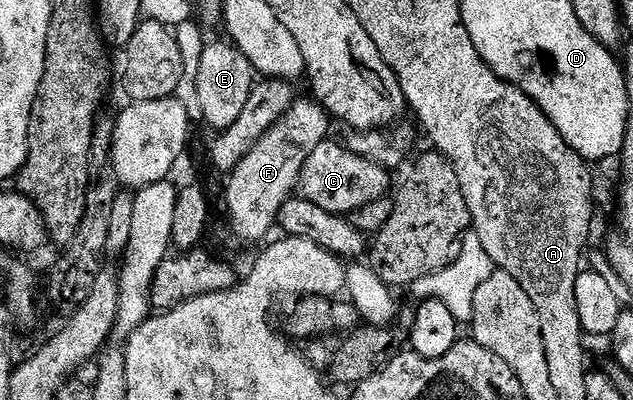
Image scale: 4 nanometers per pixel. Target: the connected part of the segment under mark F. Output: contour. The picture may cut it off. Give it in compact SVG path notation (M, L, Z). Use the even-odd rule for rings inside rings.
M296 100L292 108L277 120L275 127L271 127L267 135L263 135L263 139L259 139L259 143L233 168L232 173L228 174L229 186L225 189L225 209L229 212L229 225L233 228L234 235L241 241L262 240L261 242L264 242L266 240L264 237L278 224L283 203L287 203L298 188L301 168L312 158L315 147L330 140L331 118L328 110L321 105L320 101L308 100Z

